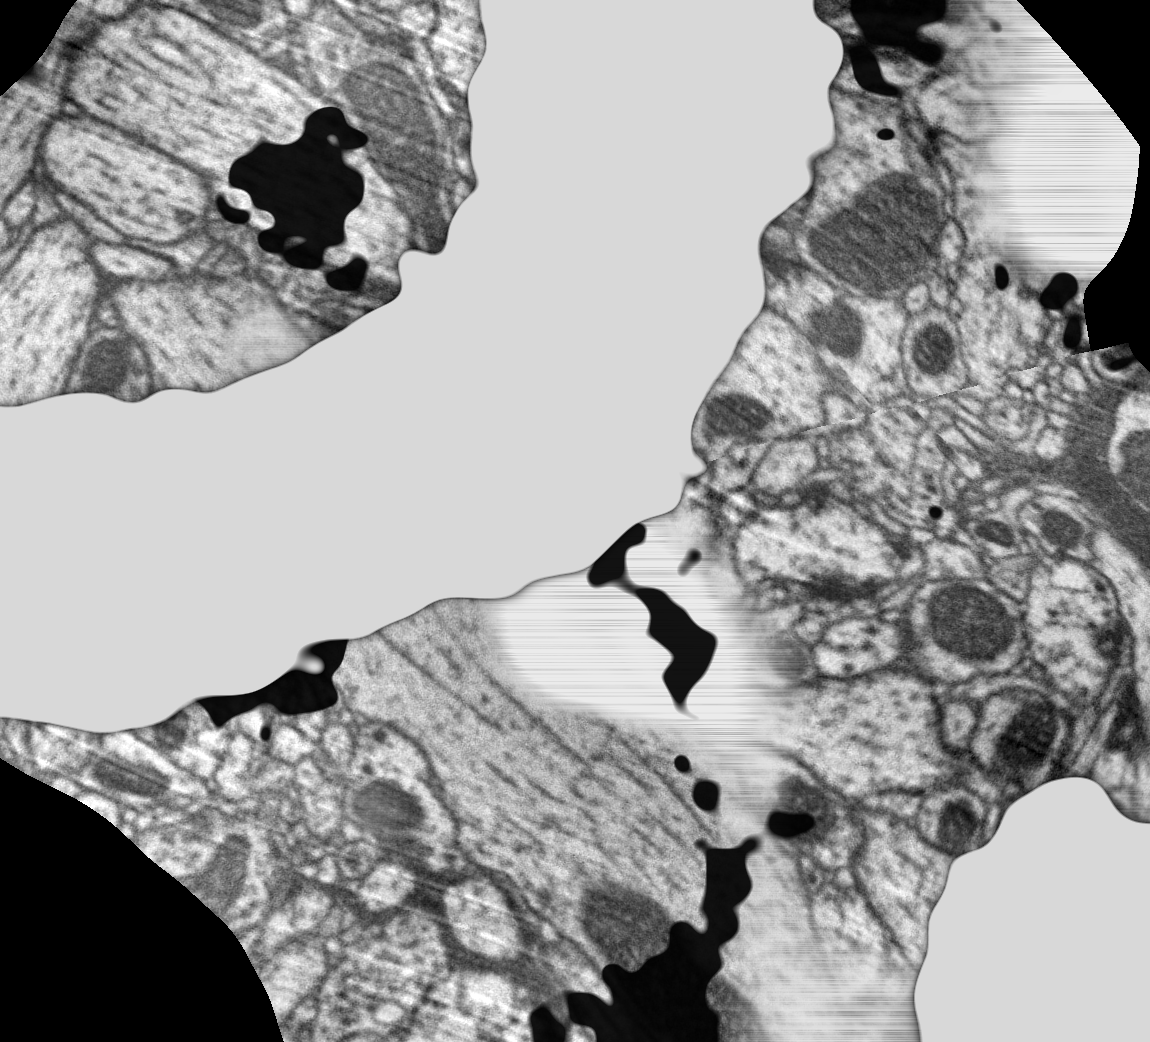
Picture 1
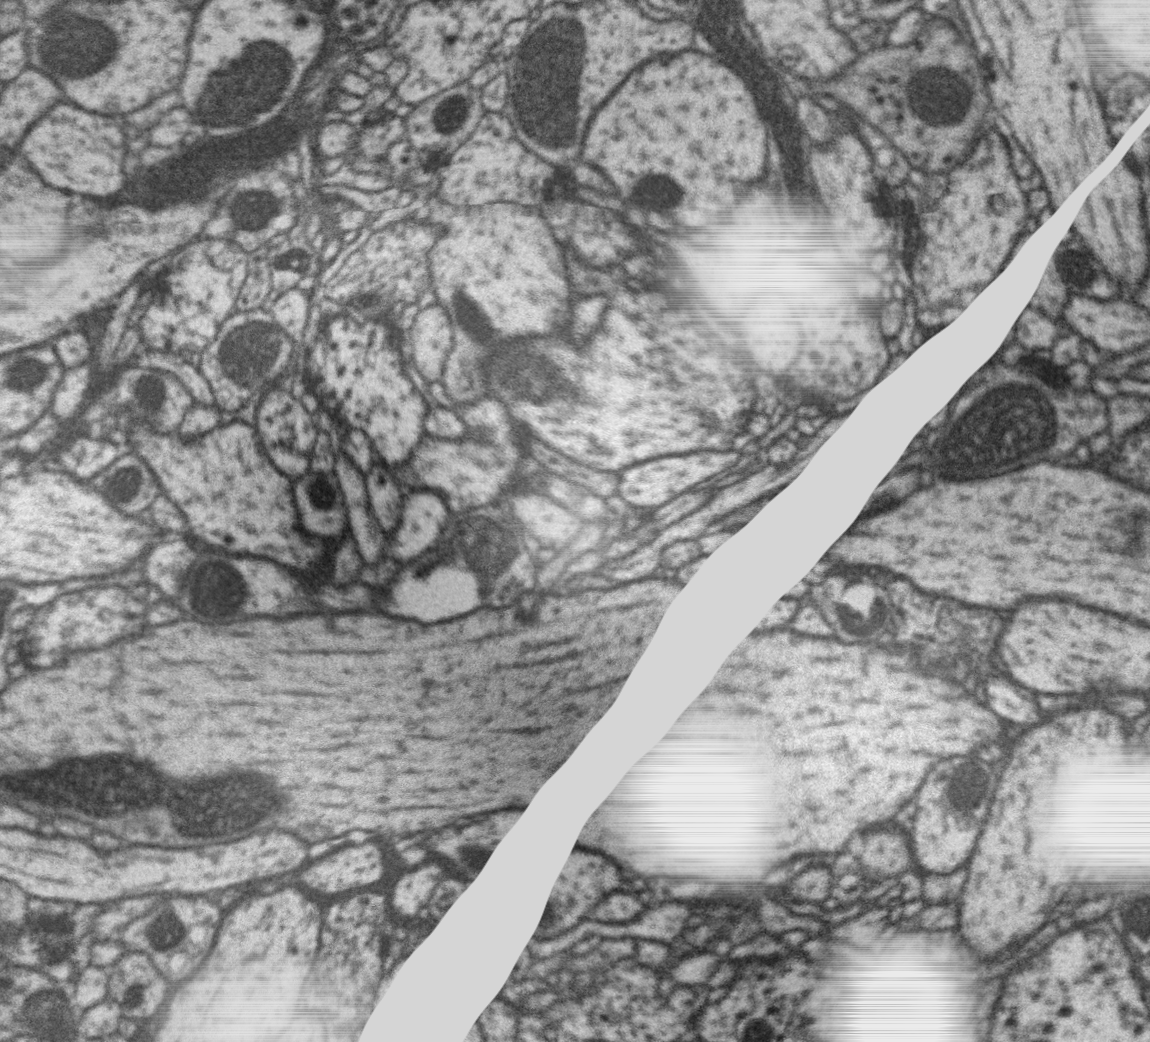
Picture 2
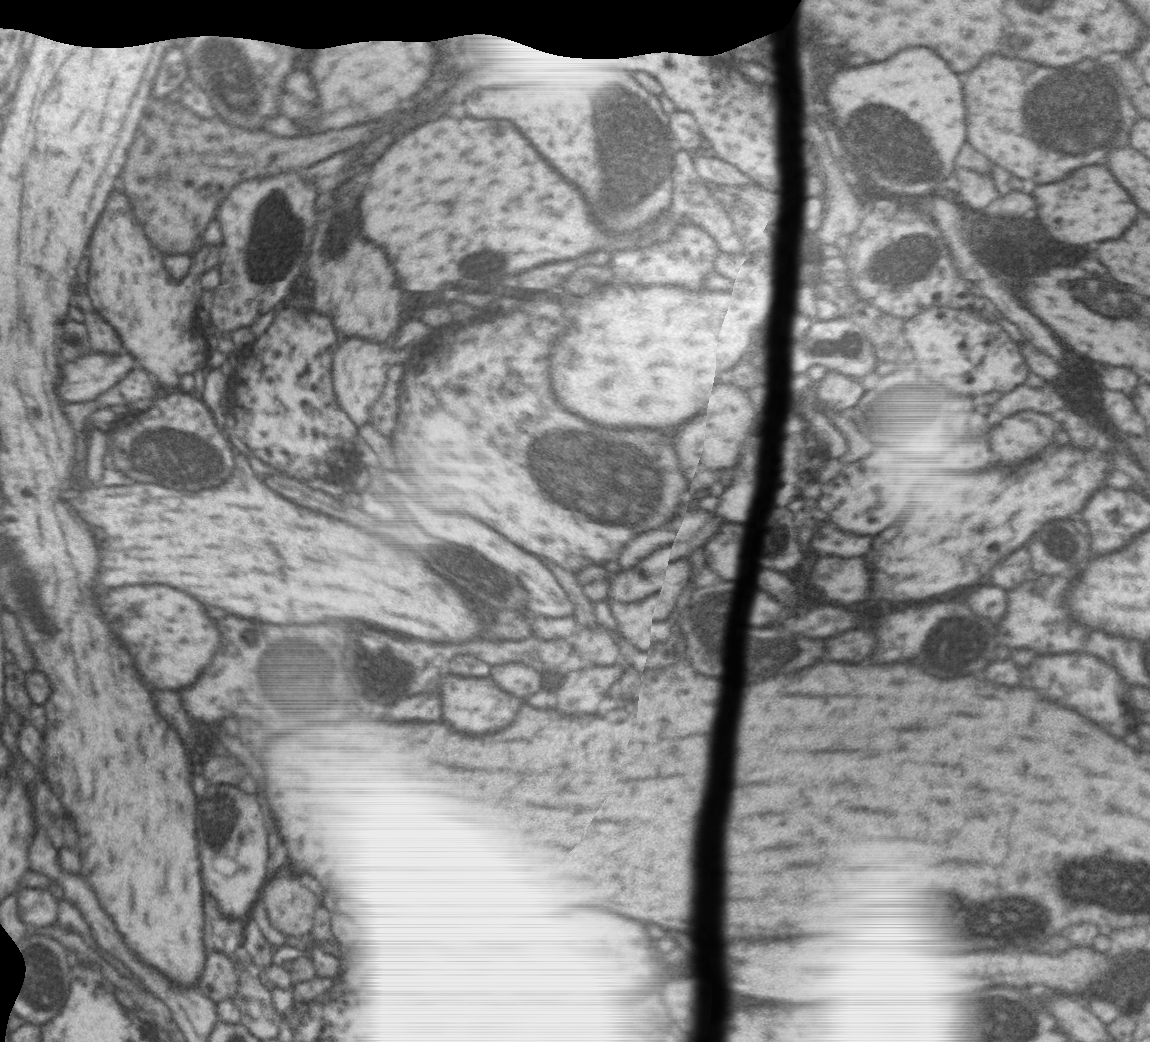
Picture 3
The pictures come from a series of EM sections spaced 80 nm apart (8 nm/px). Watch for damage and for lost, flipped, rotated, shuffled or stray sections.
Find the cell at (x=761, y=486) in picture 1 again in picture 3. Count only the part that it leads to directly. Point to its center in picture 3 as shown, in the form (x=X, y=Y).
(x=721, y=418)

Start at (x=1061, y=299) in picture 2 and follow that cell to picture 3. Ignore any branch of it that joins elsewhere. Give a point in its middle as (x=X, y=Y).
(x=103, y=338)

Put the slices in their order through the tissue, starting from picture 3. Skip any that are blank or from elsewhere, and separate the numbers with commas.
3, 2, 1

